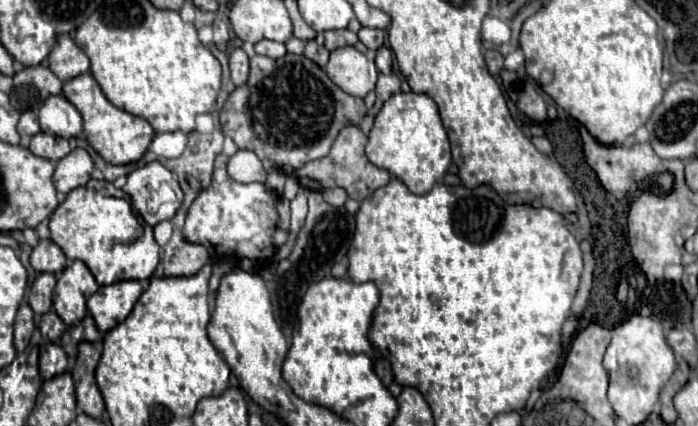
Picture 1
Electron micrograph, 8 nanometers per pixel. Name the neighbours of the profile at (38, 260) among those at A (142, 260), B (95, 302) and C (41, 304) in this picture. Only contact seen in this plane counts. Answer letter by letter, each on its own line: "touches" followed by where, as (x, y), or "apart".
A: touches (60, 248)
B: apart
C: touches (47, 272)

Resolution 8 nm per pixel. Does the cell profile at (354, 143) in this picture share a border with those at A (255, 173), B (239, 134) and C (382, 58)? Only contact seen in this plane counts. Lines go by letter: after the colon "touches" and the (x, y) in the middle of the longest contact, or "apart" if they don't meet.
A: apart
B: touches (329, 149)
C: apart

